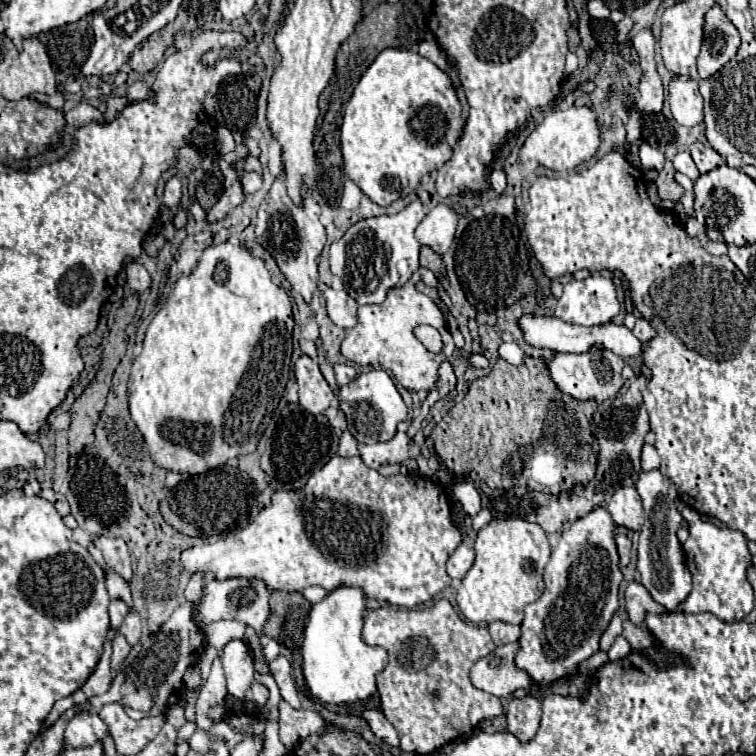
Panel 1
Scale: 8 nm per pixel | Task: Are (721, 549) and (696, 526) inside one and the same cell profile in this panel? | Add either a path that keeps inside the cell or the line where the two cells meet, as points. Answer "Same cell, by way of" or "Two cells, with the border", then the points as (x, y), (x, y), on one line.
Same cell, by way of (709, 540)

